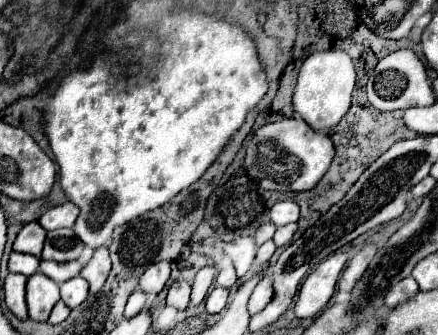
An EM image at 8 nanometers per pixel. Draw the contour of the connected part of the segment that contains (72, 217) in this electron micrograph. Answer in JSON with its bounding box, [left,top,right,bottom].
[38,203,78,231]

